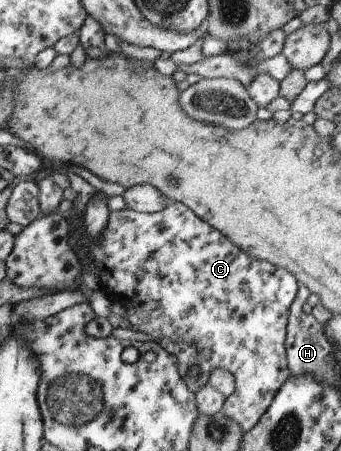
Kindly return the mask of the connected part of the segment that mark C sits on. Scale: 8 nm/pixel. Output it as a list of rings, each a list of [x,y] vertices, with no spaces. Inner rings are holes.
[[[63,199],[58,205],[58,213],[65,217],[66,223],[68,223],[68,245],[73,249],[73,252],[76,253],[76,246],[74,242],[79,240],[79,245],[82,245],[83,250],[89,251],[91,259],[94,261],[89,268],[92,272],[96,274],[98,278],[98,287],[100,291],[108,296],[112,301],[118,301],[122,307],[126,310],[126,319],[130,323],[130,327],[135,331],[140,331],[146,335],[151,335],[154,342],[162,346],[162,349],[165,349],[169,354],[174,355],[178,368],[178,375],[182,378],[182,383],[192,391],[194,394],[195,391],[198,391],[200,387],[204,387],[208,383],[208,375],[210,371],[214,369],[222,369],[222,371],[227,371],[233,377],[234,391],[228,395],[223,403],[223,408],[221,409],[222,413],[229,417],[242,431],[248,431],[251,427],[256,425],[256,422],[262,413],[268,409],[276,391],[280,389],[280,385],[288,379],[288,375],[291,375],[287,370],[286,362],[286,351],[284,349],[284,340],[286,339],[286,324],[288,323],[288,310],[292,301],[294,301],[295,295],[297,293],[297,281],[295,277],[288,273],[285,269],[280,269],[279,267],[274,267],[270,265],[270,262],[260,261],[255,257],[250,257],[246,255],[241,249],[238,249],[235,245],[232,245],[226,237],[221,233],[218,233],[216,229],[211,228],[204,220],[196,217],[190,209],[185,205],[182,205],[180,202],[171,202],[168,203],[164,209],[154,213],[146,212],[135,212],[124,208],[118,211],[109,211],[106,225],[104,229],[100,231],[98,235],[98,241],[90,241],[86,231],[84,231],[84,221],[82,221],[82,215],[80,215],[80,225],[79,229],[72,235],[71,228],[68,221],[68,213],[71,207],[72,201]],[[198,365],[198,377],[196,379],[190,379],[188,373],[192,367]]]

